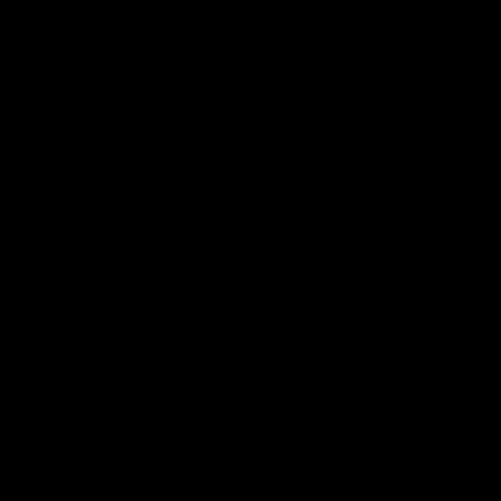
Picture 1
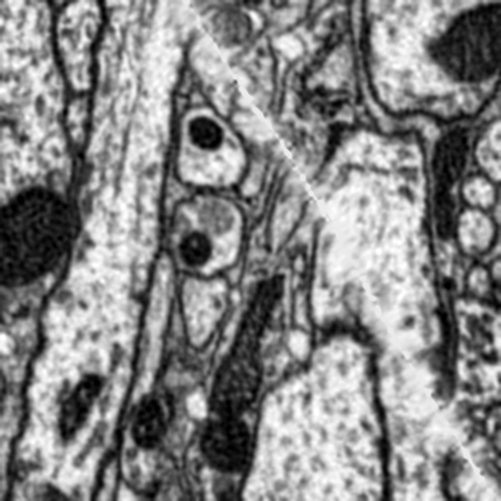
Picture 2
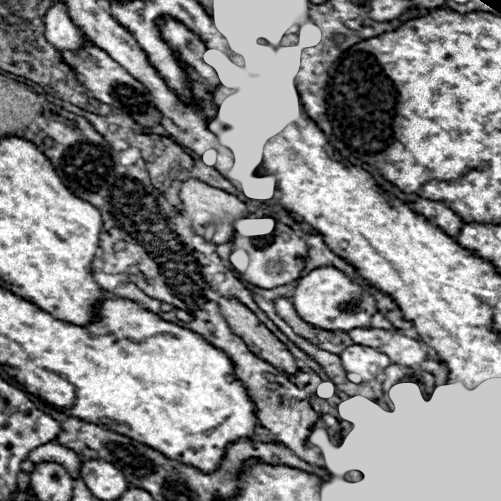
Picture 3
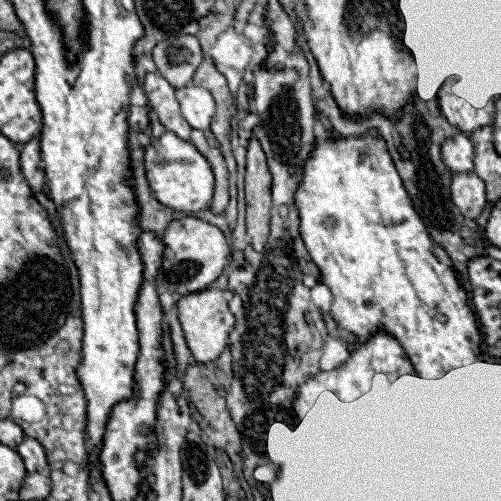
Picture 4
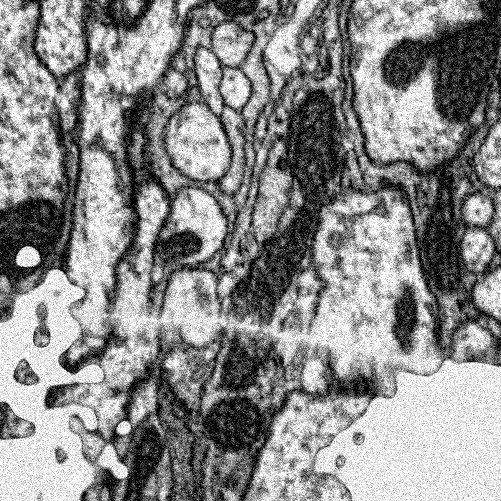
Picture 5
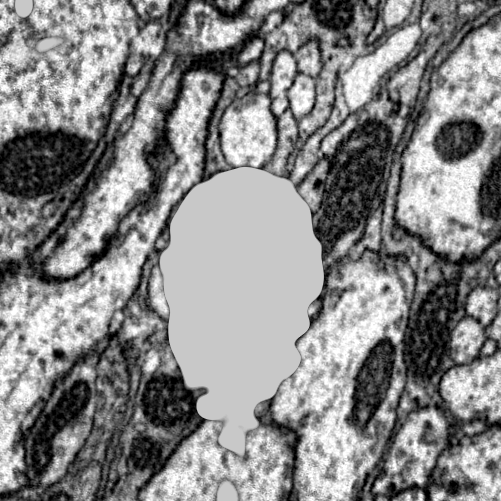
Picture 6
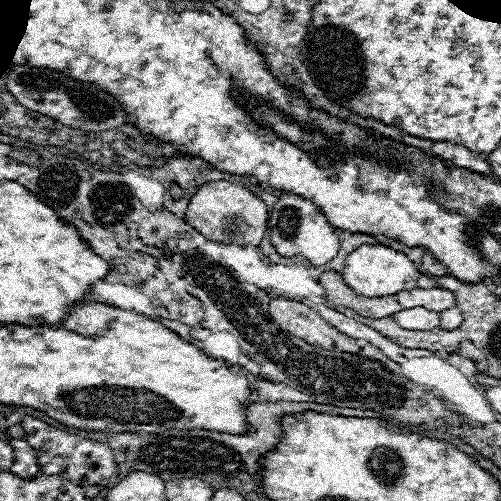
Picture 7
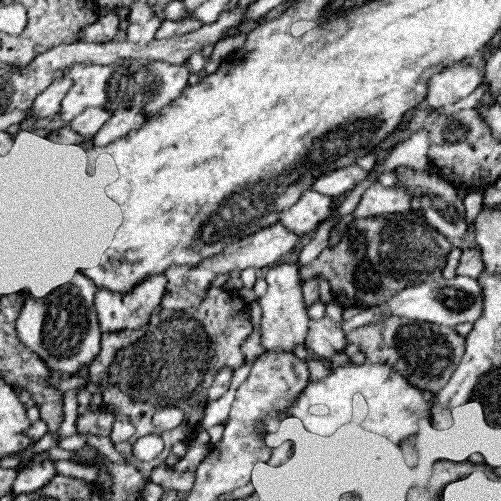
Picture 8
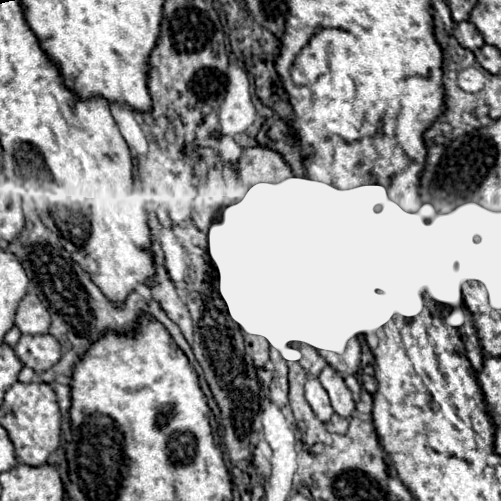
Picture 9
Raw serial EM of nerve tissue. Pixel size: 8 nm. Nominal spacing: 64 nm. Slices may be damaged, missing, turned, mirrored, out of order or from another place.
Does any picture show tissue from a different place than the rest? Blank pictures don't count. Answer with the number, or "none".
8

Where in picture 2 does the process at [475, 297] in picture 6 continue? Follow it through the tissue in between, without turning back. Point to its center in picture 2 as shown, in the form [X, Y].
[477, 190]

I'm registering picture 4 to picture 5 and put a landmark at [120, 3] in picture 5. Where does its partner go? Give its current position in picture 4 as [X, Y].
[65, 56]

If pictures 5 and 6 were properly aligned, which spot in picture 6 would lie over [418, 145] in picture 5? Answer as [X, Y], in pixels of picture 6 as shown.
[450, 218]

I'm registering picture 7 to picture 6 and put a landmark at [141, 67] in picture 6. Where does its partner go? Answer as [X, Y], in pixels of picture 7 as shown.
[440, 158]

